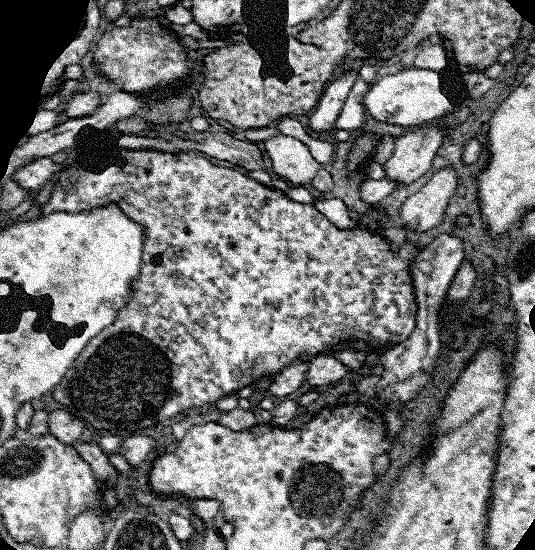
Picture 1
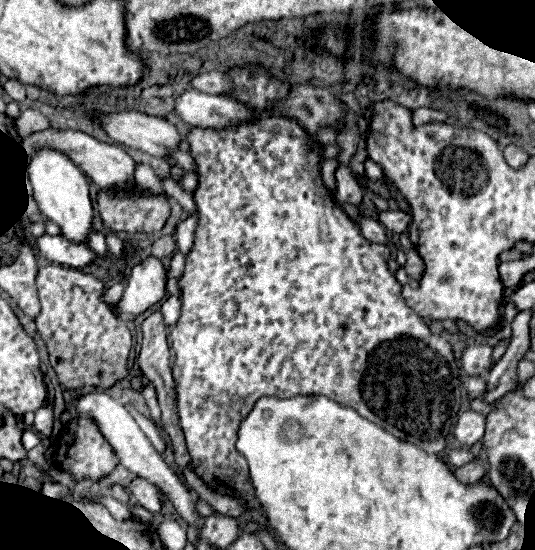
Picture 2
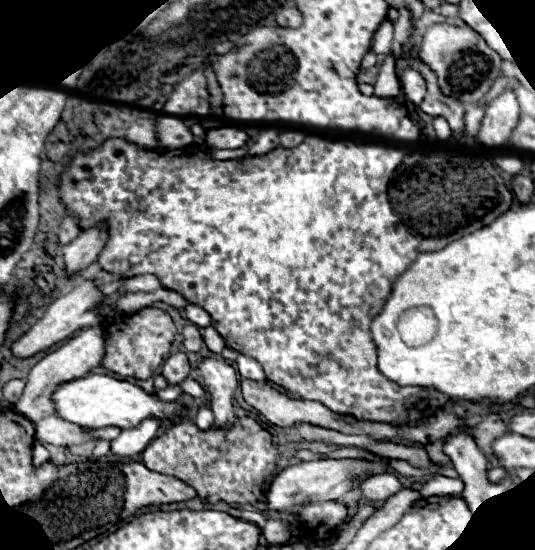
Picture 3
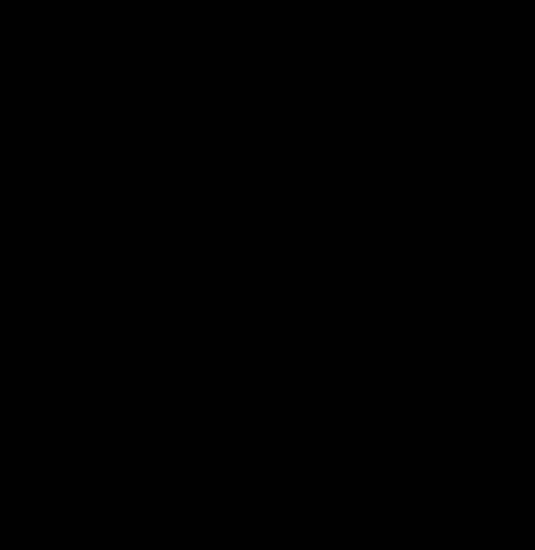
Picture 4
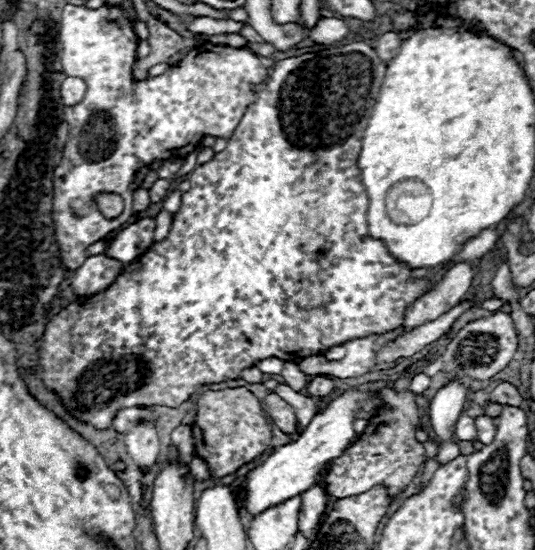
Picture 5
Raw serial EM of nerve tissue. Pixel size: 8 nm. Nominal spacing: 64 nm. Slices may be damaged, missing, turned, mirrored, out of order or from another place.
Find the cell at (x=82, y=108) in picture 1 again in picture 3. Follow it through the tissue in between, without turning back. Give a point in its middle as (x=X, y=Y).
(x=383, y=487)

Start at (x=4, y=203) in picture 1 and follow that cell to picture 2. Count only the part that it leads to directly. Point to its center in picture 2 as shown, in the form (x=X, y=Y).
(x=247, y=546)

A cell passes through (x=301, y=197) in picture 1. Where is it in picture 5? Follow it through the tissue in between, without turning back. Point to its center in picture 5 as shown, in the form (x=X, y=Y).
(x=295, y=377)

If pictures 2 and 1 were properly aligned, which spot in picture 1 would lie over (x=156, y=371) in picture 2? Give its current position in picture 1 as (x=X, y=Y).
(x=204, y=143)

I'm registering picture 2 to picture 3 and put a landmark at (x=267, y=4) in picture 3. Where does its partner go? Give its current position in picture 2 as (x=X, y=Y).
(x=509, y=131)

